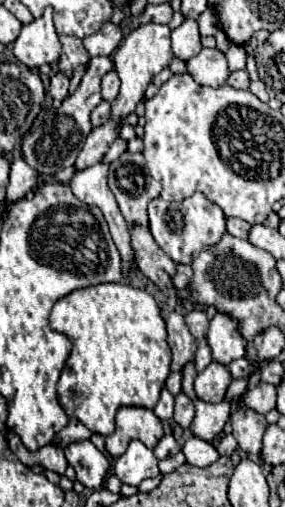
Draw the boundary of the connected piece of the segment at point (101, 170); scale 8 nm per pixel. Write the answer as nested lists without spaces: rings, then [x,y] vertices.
[[[103,161],[97,165],[91,165],[87,169],[81,169],[73,175],[73,179],[69,181],[69,187],[79,201],[83,201],[87,205],[95,205],[103,211],[103,215],[109,223],[113,241],[121,253],[123,271],[131,275],[135,269],[135,251],[131,247],[127,223],[119,213],[119,207],[117,207],[117,201],[115,201],[111,189],[107,187],[107,169],[109,167]]]

